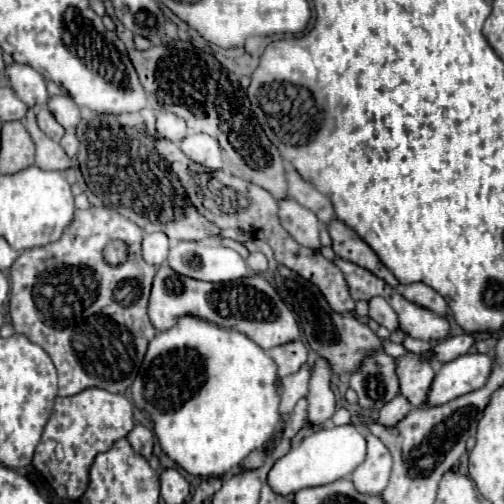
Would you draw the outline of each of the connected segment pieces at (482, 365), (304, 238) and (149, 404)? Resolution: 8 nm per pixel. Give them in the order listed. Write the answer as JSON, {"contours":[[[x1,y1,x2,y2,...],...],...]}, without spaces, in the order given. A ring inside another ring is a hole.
{"contours":[[[466,353,448,363,442,363,432,381,426,407,444,405,460,395,480,389,486,383,490,371,492,371,492,355,482,353]],[[288,197,284,201,278,201,278,217,280,217,282,227,300,245,310,247,310,249,320,249,320,239,318,239,320,223,318,223,318,217,310,209,304,209,294,199]],[[180,317,180,321,172,327,172,329,166,329,166,331,160,331,156,333,156,337,150,341,148,345,148,351,146,351,146,357,144,357,144,363,140,367,140,373,136,377,136,381,132,383,132,397,134,397,134,405,144,411,152,423,154,423,154,433,160,441,160,447,162,451,174,459,184,471,188,471,190,475,196,475,196,477,224,477,226,473,234,471,242,461,244,457,254,451,254,449,260,449,264,447,270,437,276,433,276,427,280,423,280,413,278,413,278,405,280,405,280,393,278,393,278,387,276,387,276,379,278,379,278,373,276,373,276,363,272,361,272,357,260,349,250,337,238,333,238,331,226,331,226,329,220,329,218,325,212,325,204,319,196,319,196,317]]]}

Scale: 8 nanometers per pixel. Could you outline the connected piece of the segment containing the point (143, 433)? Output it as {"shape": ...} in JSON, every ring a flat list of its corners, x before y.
{"shape":[[136,423,134,425,134,429,126,435,126,439,130,441,130,445,142,455,142,457,150,457,152,455,152,445,154,445,154,435,152,435,152,431,148,429,148,427,144,427,144,425,140,425,140,423]]}

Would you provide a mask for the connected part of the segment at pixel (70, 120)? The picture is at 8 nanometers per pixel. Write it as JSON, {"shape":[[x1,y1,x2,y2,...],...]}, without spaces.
{"shape":[[52,95,48,99,48,109,66,129,74,129,80,121,80,109,68,95]]}

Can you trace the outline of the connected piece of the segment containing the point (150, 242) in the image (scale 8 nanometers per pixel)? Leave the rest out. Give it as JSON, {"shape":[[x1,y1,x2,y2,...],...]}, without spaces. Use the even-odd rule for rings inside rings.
{"shape":[[150,233,144,235,142,243,142,257,150,265,162,265,168,257,168,237,164,233]]}

